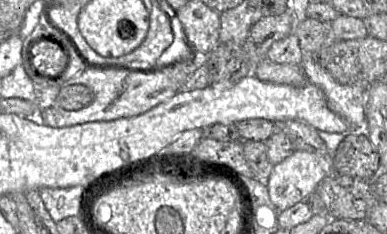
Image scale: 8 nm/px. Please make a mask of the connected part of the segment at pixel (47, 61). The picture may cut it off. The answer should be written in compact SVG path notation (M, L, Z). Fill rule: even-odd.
M39 41L30 52L32 67L43 77L54 77L65 65L66 54L55 42Z

